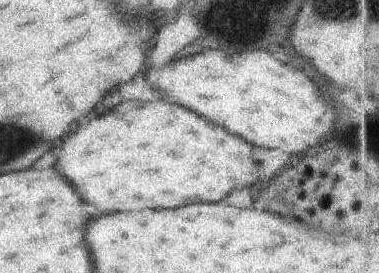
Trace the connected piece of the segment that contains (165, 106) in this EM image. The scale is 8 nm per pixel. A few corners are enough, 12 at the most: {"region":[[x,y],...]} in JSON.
{"region":[[119,103],[53,163],[99,211],[221,202],[253,146],[171,103]]}

